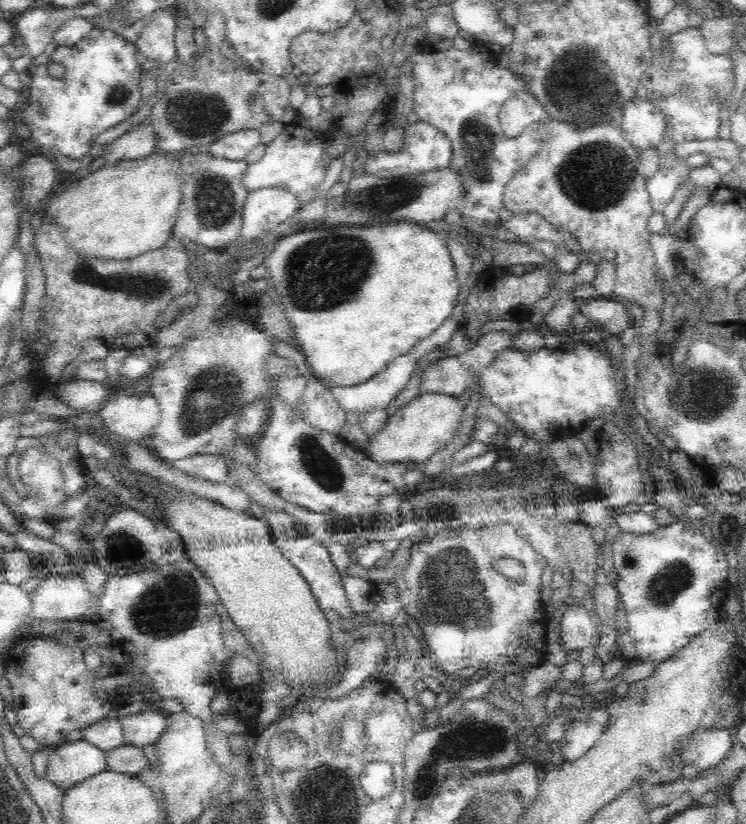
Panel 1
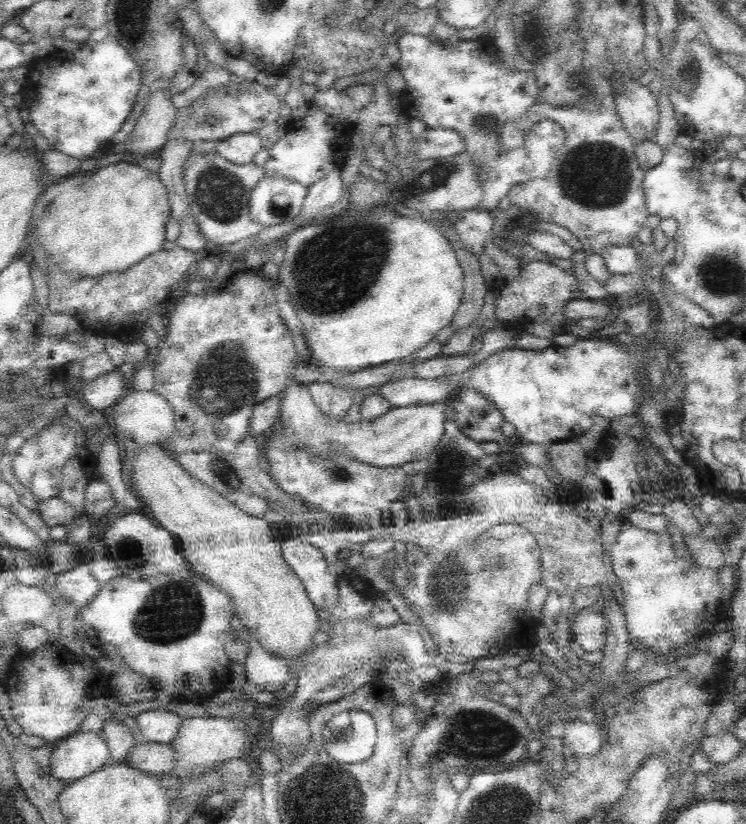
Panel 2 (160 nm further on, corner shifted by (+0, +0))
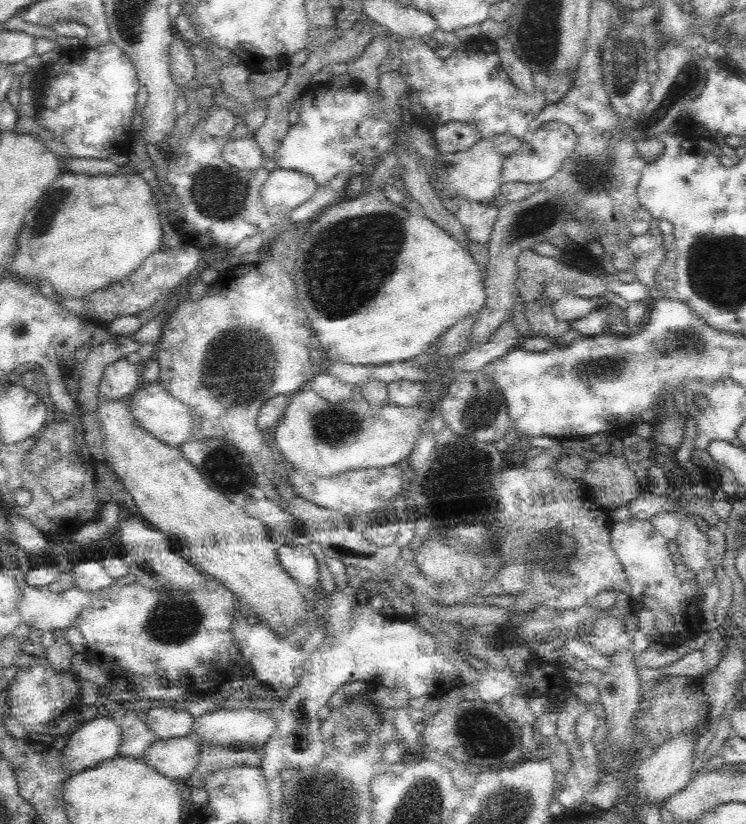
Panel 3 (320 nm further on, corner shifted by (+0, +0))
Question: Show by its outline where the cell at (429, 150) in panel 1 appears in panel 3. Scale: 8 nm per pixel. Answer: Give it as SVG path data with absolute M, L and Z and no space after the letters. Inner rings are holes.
M452 121L438 125L434 130L434 141L440 153L452 154L468 150L479 139L479 129L470 123Z

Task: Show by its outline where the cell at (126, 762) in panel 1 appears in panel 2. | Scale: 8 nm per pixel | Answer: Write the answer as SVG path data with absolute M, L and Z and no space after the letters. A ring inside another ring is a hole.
M140 741L134 746L124 761L139 771L159 777L170 774L174 766L175 749L171 744L150 743Z

